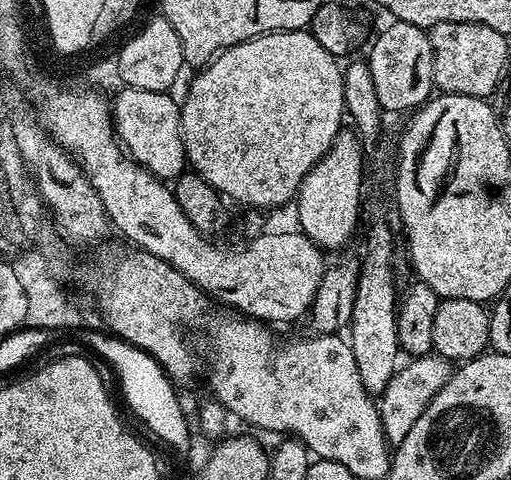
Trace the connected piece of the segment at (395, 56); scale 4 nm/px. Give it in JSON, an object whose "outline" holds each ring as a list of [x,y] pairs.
{"outline":[[[395,21],[389,24],[389,27],[373,41],[372,52],[366,56],[366,62],[370,69],[370,77],[374,77],[378,101],[385,112],[411,112],[423,107],[433,94],[434,53],[425,28]]]}

